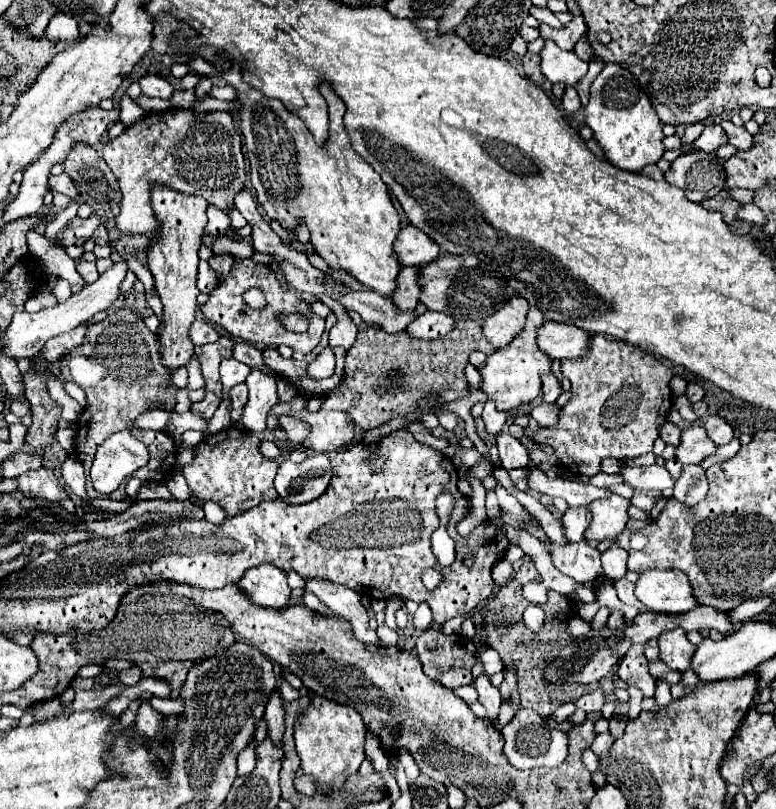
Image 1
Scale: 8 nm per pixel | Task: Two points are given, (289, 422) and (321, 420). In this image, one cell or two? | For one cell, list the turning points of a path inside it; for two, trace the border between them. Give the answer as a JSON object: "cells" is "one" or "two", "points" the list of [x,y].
{"cells":"two","points":[[295,414],[295,416],[304,418],[310,424],[310,436],[308,437],[308,440],[305,440],[303,442],[302,446]]}

